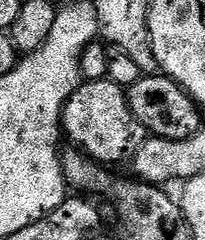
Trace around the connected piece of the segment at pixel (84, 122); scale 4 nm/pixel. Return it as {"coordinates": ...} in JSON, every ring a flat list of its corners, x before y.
{"coordinates":[[85,80,70,95,64,104,62,114,62,133,68,137,75,148,99,161,104,167,117,167,131,162,132,156,142,147,146,140,146,130,138,119,134,119,134,111,130,111,128,94,125,86,116,85,110,80]]}

